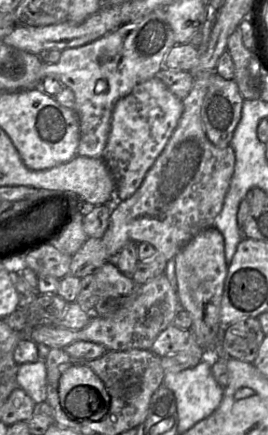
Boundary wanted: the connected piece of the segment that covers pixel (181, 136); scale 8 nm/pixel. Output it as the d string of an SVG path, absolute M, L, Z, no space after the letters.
M203 72L194 78L189 94L182 100L183 113L173 134L136 192L121 201L111 212L108 227L101 240L113 259L129 242L148 242L167 260L174 258L182 246L199 231L213 226L220 213L235 169L235 152L229 146L218 148L206 136L202 122L202 105L214 72Z

